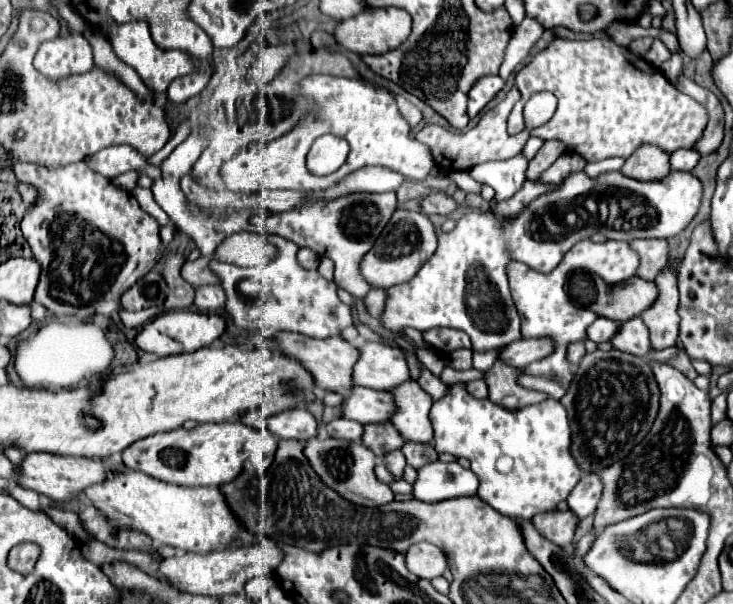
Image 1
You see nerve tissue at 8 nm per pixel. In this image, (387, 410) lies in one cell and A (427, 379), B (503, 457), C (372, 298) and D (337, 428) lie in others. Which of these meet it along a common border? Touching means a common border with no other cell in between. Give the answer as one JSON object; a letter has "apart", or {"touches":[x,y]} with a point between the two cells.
{"A":"apart","B":"apart","C":"apart","D":{"touches":[353,420]}}

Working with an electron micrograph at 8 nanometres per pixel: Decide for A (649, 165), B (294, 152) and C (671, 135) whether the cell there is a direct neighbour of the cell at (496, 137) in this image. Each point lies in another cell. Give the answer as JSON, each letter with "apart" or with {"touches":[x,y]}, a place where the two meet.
{"A":"apart","B":{"touches":[427,146]},"C":{"touches":[510,112]}}

